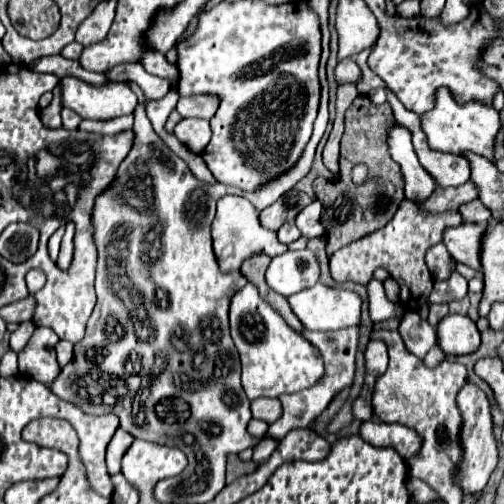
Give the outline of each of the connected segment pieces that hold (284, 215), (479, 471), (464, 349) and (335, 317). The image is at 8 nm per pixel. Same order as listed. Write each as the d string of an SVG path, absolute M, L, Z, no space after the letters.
M292 189L286 195L282 195L276 203L260 211L260 223L270 231L278 231L284 223L292 221L304 209L304 205L310 205L312 201L314 199L308 197L304 191Z
M466 383L458 391L456 401L458 401L458 409L460 409L462 419L464 419L462 433L460 433L460 439L464 443L464 461L460 463L458 483L462 485L464 491L474 493L474 491L480 491L486 485L488 477L492 475L492 471L498 465L498 441L494 437L492 409L490 409L490 399L486 397L486 393L474 383Z
M448 315L438 323L440 349L452 355L474 353L480 347L480 331L468 315Z
M316 283L312 289L300 291L292 297L288 297L292 311L298 315L302 325L310 331L336 331L352 325L360 325L360 313L362 313L362 299L358 293L340 289L340 287L328 287L322 283Z

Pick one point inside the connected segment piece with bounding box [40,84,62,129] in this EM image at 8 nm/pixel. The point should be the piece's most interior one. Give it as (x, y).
(50, 115)

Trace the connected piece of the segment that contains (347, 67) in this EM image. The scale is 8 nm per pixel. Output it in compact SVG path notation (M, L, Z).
M344 59L336 67L338 83L356 83L360 79L360 69L354 59Z

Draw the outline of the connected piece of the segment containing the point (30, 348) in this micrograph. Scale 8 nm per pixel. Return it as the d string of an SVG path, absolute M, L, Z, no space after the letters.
M36 327L32 339L24 347L24 353L18 355L20 373L28 375L28 377L36 377L38 381L42 381L46 385L56 381L56 377L62 369L56 359L58 341L60 339L56 337L56 333L52 333L52 329Z

